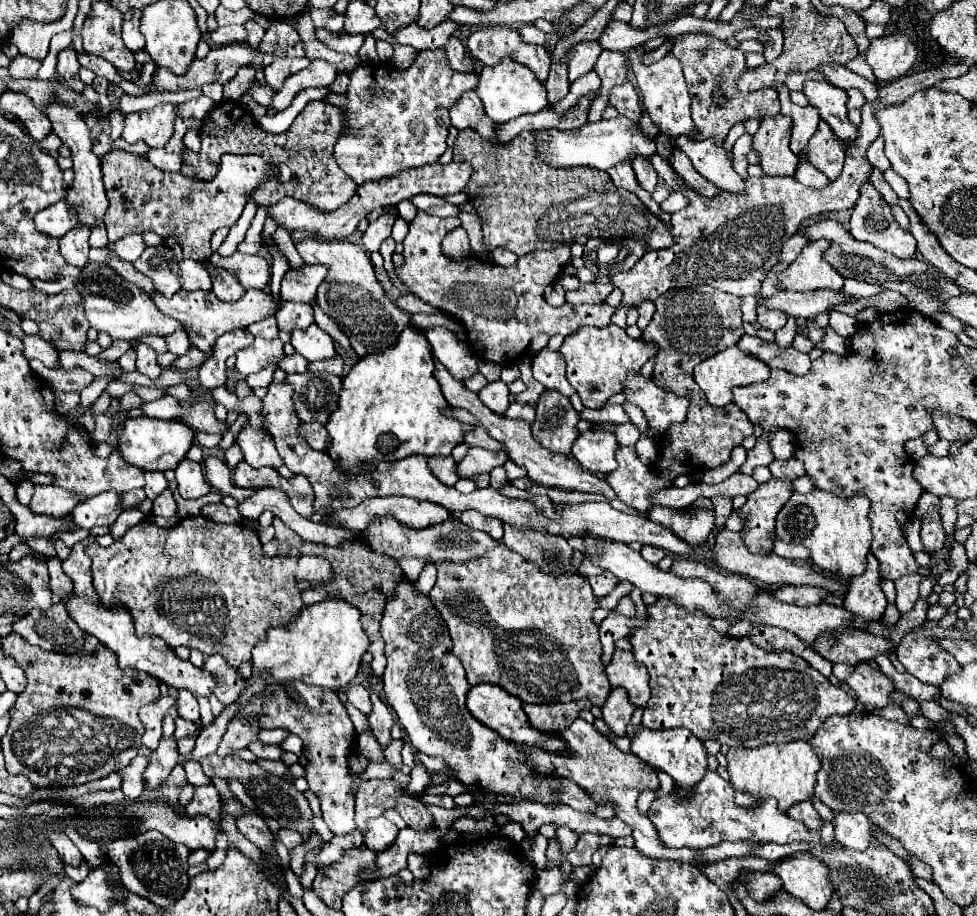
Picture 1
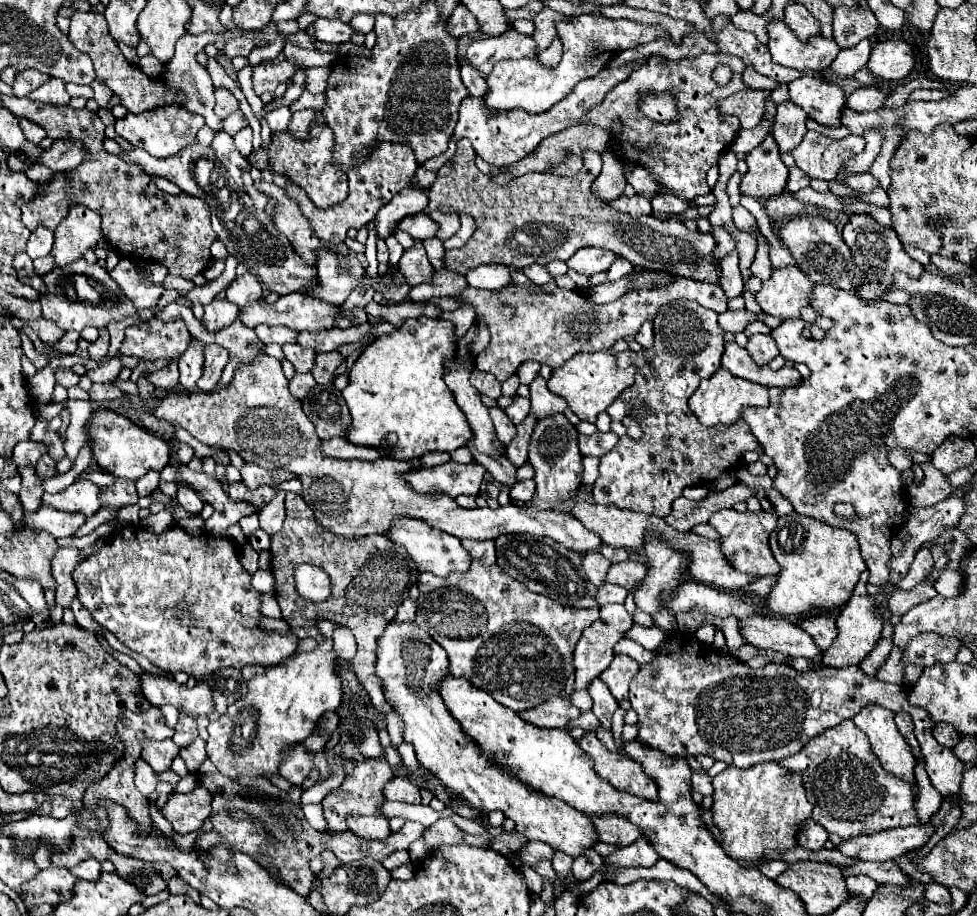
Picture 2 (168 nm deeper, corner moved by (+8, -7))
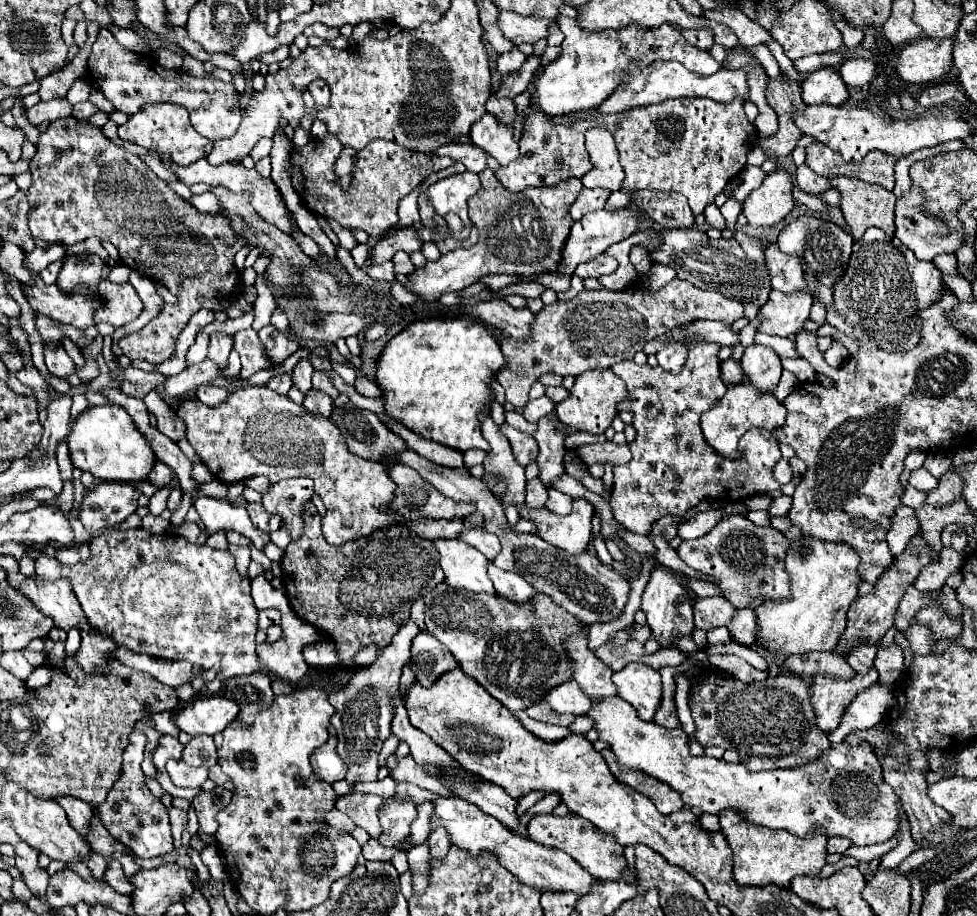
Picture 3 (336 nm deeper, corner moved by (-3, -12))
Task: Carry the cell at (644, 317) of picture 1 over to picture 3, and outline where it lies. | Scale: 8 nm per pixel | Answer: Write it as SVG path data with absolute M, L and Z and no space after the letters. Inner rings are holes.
M669 341L665 343L665 347L657 353L657 361L663 369L667 371L673 371L677 373L681 369L681 365L685 363L685 355L687 355L687 349L679 343L679 341Z

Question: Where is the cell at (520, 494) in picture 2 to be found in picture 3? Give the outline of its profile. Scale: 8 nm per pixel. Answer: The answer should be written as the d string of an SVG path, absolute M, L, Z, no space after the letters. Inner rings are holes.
M549 489L547 491L547 503L545 503L545 507L551 509L551 511L555 511L555 513L567 515L567 511L571 509L571 497L559 493L557 489Z

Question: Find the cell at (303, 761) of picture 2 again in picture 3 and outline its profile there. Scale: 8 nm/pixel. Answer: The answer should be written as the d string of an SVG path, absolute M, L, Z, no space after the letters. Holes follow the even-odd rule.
M329 737L329 741L323 743L323 745L311 755L313 775L315 775L319 781L333 783L333 781L343 779L345 773L347 773L345 763L341 761L341 757L339 757L337 751L335 751L335 745L337 745L337 739L335 739L335 737Z

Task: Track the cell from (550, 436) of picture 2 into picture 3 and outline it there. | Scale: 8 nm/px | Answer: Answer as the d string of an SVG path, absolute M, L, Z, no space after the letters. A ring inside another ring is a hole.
M573 499L573 511L569 515L557 515L549 509L525 509L519 511L523 517L537 523L537 533L555 547L563 551L573 551L573 555L587 549L591 539L591 517L595 507L585 499Z

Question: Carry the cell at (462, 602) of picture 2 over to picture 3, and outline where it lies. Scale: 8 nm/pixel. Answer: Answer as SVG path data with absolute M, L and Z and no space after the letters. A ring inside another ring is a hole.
M439 583L429 595L425 595L425 627L435 639L439 639L451 655L457 659L465 675L473 677L489 695L499 699L511 713L523 711L545 695L573 677L571 659L567 655L567 639L571 635L589 635L589 625L569 615L549 599L549 595L535 593L529 603L515 603L501 595L471 593L465 589L451 589L447 583Z

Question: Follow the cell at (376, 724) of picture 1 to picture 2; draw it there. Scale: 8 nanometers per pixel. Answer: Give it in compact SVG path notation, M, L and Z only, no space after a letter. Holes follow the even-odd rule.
M368 758L368 762L358 762L356 768L348 774L348 778L342 782L342 786L334 792L330 792L324 800L324 818L328 822L328 830L330 832L342 832L346 830L344 818L348 814L356 814L356 816L382 816L380 808L386 802L384 798L384 786L394 778L394 772L390 768L390 764L384 758Z

